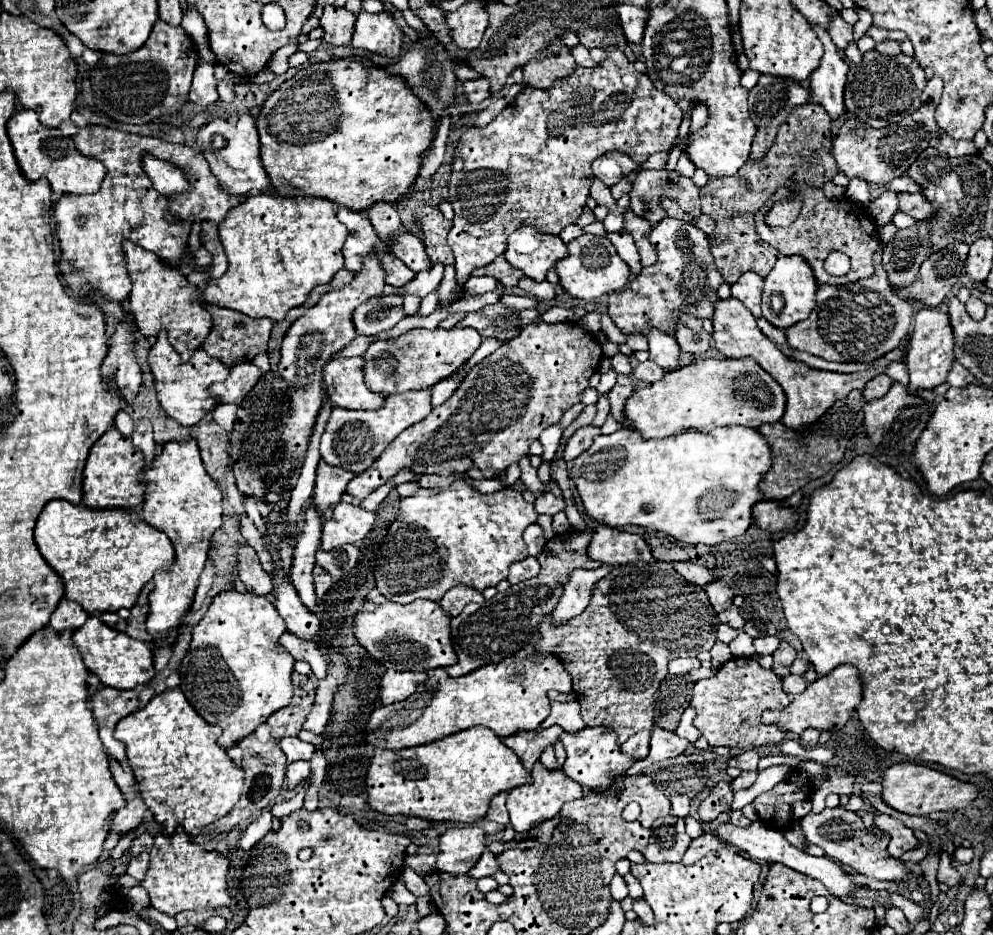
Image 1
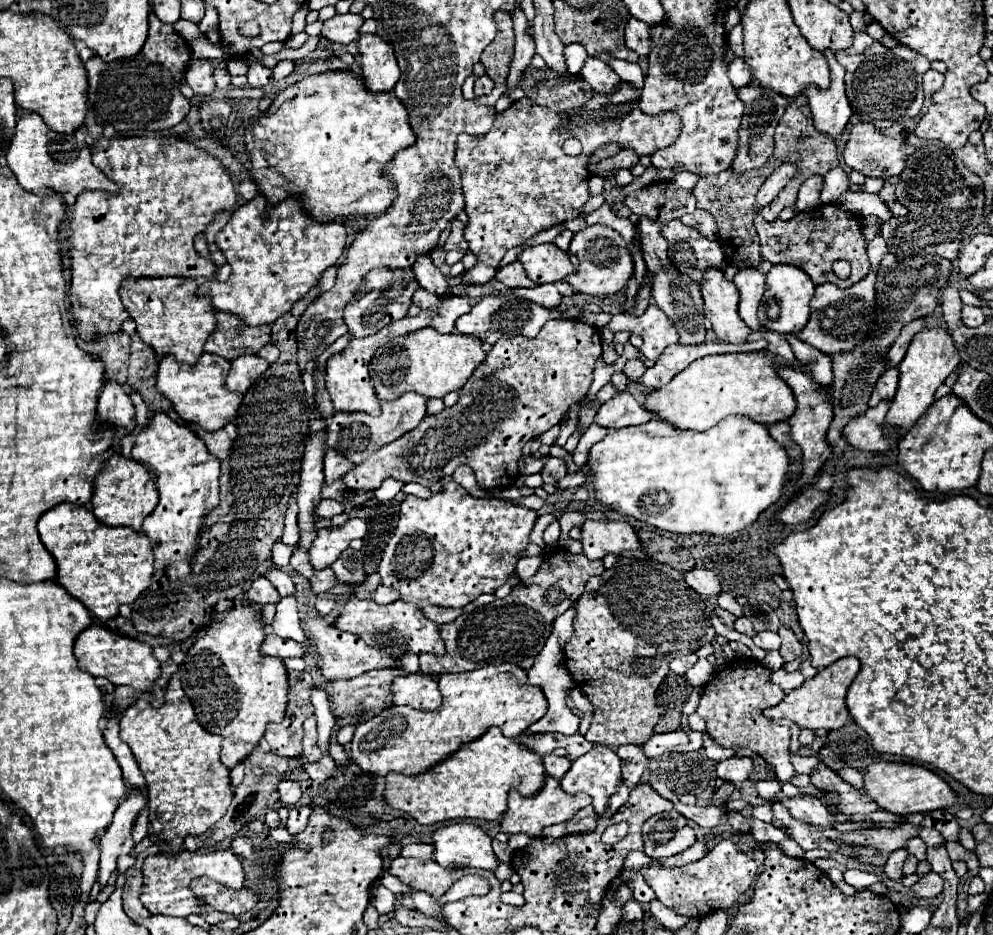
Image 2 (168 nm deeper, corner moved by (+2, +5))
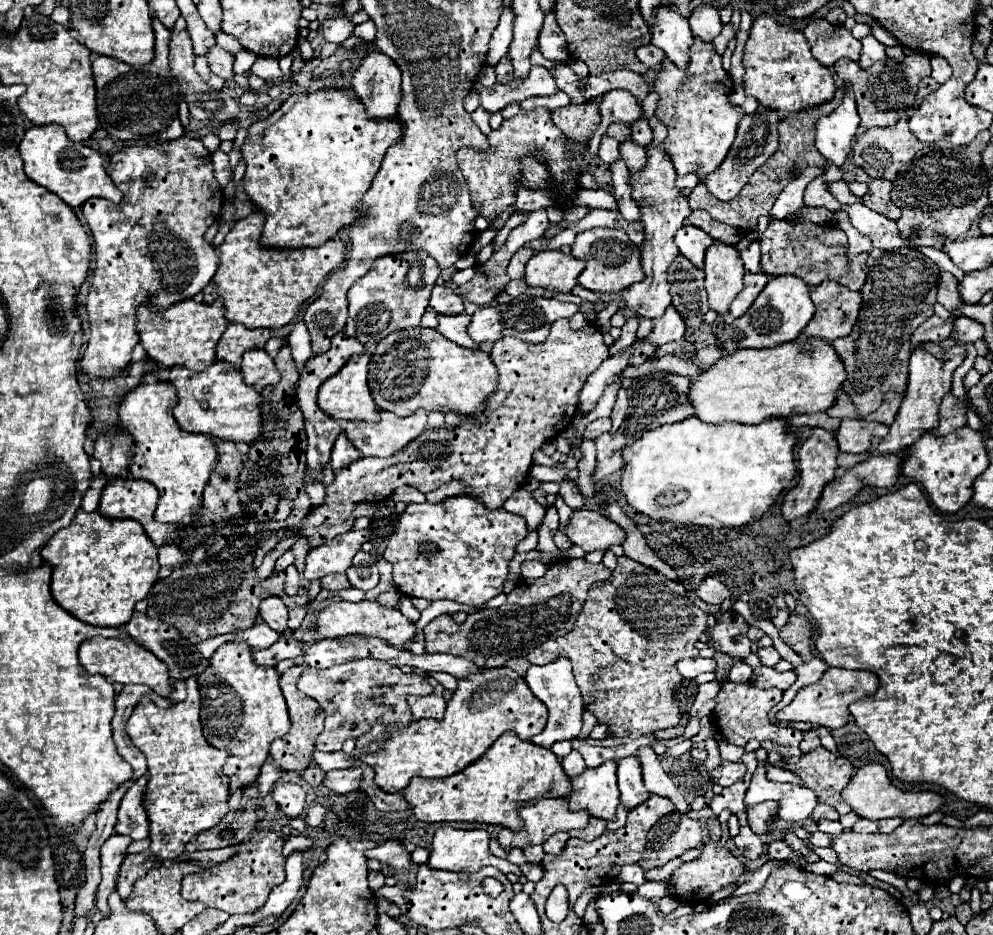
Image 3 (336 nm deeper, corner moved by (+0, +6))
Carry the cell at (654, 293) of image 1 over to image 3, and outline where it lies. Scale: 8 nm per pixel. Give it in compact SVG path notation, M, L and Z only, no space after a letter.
M684 226L684 228L680 228L676 232L674 240L676 240L682 256L686 256L698 268L704 266L704 252L714 242L706 232L702 232L696 226Z

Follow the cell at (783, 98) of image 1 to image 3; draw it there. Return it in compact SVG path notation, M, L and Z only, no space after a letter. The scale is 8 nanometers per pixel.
M762 106L754 112L742 118L740 126L738 126L738 134L736 140L726 156L726 160L708 176L704 176L704 184L710 190L712 196L716 196L718 200L732 200L734 196L740 194L740 190L744 188L744 184L748 182L748 178L754 174L754 170L758 170L778 148L778 112L772 110L762 110Z

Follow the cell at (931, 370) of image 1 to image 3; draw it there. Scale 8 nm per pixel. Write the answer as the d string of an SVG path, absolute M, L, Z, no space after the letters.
M952 346L944 352L944 358L938 360L934 358L930 352L926 352L924 348L918 348L914 350L912 358L910 358L910 382L908 382L908 390L906 390L906 398L902 400L902 406L900 406L900 414L896 416L894 424L890 426L890 432L886 438L874 438L870 440L872 442L872 448L870 452L876 452L876 454L890 454L890 452L902 452L906 448L910 448L924 432L928 430L934 430L938 426L938 408L940 408L940 402L944 398L946 392L950 392L950 386L952 386L952 374L954 370L964 362L966 358L966 346Z

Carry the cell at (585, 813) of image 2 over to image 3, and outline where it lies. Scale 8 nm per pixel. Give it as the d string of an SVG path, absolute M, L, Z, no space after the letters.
M590 818L590 824L588 824L586 830L576 830L576 832L570 832L570 834L572 834L574 838L580 838L580 840L590 842L590 840L602 836L604 830L606 830L606 822L604 822L604 820L600 820L600 818Z

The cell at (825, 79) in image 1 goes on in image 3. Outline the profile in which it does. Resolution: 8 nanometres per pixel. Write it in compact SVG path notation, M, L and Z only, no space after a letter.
M844 86L842 104L830 116L820 118L816 126L816 148L830 166L842 168L846 164L858 124L860 118L856 112L852 88Z

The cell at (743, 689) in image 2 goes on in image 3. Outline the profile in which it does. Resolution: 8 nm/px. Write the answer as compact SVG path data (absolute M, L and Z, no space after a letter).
M732 682L722 684L722 690L716 698L716 708L714 708L714 718L718 724L720 736L738 746L744 746L750 738L756 738L760 742L774 740L782 746L798 746L802 740L802 732L798 732L794 728L780 728L780 726L772 724L772 720L770 720L772 710L780 700L782 700L782 692L776 688L758 690L758 688L750 686L748 682L746 684L732 684Z

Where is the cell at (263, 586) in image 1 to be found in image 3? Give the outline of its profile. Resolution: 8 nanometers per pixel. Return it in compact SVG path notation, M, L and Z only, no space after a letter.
M270 596L270 598L262 600L260 616L278 634L282 634L288 628L288 608L282 604L282 600L278 596Z

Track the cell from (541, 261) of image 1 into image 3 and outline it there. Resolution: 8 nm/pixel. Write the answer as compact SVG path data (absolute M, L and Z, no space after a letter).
M558 250L536 252L526 264L528 286L540 286L550 292L572 292L576 278L586 268L584 260L566 256Z

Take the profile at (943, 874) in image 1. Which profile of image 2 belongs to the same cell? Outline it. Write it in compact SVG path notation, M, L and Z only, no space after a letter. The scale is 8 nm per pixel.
M930 871L922 879L918 879L918 883L912 885L912 891L914 891L914 895L924 897L924 899L936 897L942 891L942 877L938 873Z

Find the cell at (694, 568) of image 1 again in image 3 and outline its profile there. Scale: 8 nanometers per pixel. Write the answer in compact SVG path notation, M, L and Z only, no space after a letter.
M708 576L698 588L698 598L706 604L722 604L726 598L730 598L730 590L718 578Z

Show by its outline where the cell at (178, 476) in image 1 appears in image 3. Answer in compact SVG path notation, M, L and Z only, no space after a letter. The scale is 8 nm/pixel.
M146 372L140 384L122 398L118 420L120 428L134 438L134 454L130 458L132 478L148 480L160 492L154 520L170 524L178 522L186 526L192 524L202 506L202 490L208 484L212 468L216 466L218 452L208 434L190 434L178 426L172 416L176 404L178 396L174 384Z

